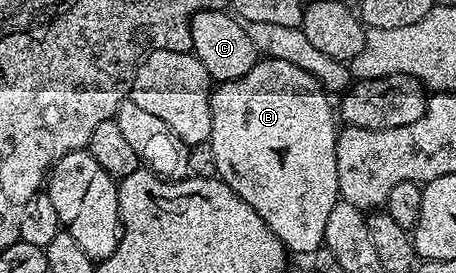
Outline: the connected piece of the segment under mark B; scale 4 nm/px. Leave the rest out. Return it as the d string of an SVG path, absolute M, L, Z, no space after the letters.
M266 58L243 73L243 77L220 84L211 95L213 124L208 144L215 157L216 178L259 213L271 233L275 233L290 252L312 253L324 244L327 217L339 202L339 127L335 122L334 104L332 107L328 98L330 96L315 76L290 61Z

